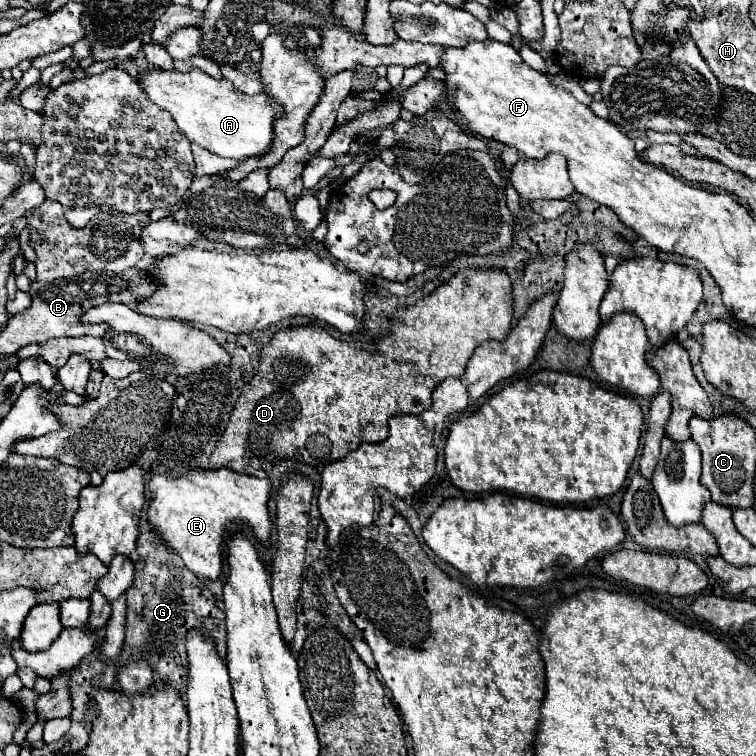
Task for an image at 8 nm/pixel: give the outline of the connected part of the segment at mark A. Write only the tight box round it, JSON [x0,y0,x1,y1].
[139,69,283,161]

